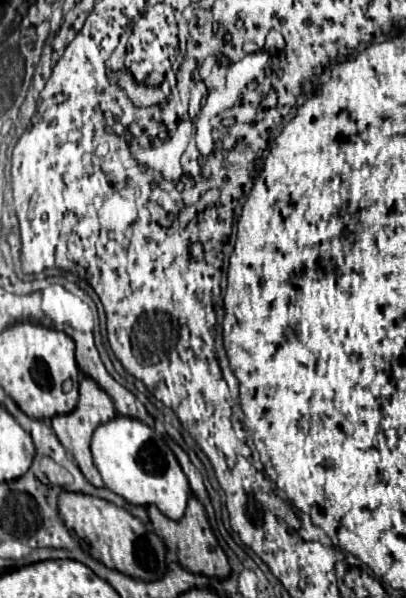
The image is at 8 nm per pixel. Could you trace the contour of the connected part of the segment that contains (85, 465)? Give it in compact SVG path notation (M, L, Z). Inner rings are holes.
M83 377L81 383L79 383L79 401L77 401L77 407L75 407L71 413L55 415L55 417L51 419L53 431L55 431L55 435L59 437L61 445L73 455L73 459L75 459L75 463L79 465L79 469L81 469L81 473L85 475L85 479L87 479L89 483L93 483L95 487L101 487L103 481L101 481L99 471L97 471L95 465L93 465L91 451L89 451L89 441L91 441L93 431L95 431L101 423L105 423L105 421L109 421L109 419L113 419L113 417L115 417L115 407L113 407L111 397L109 397L91 377Z

